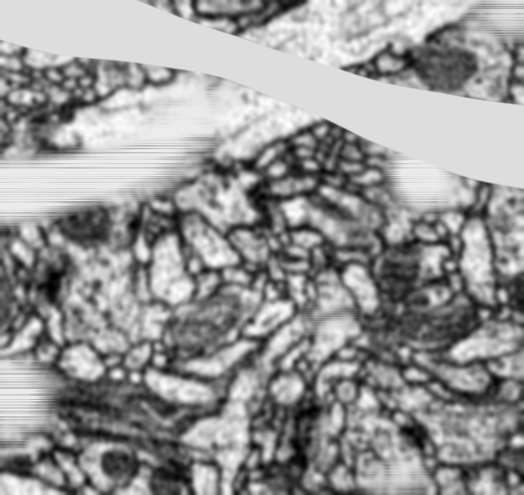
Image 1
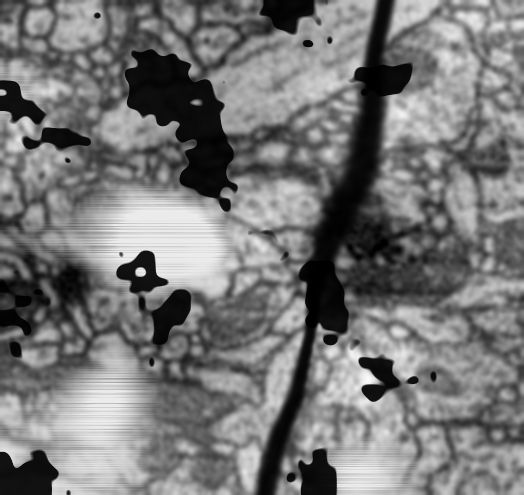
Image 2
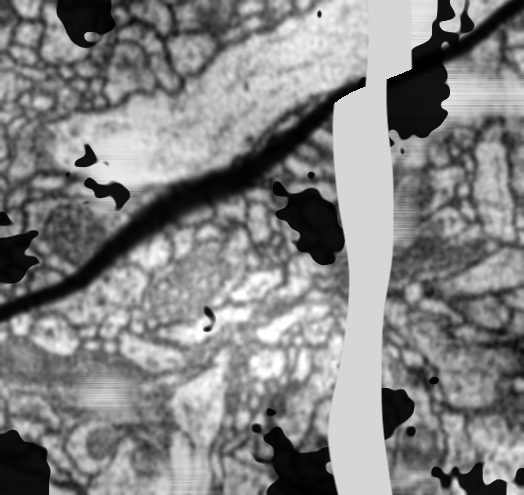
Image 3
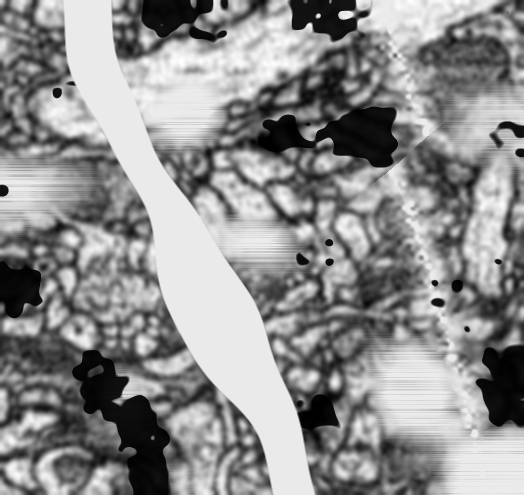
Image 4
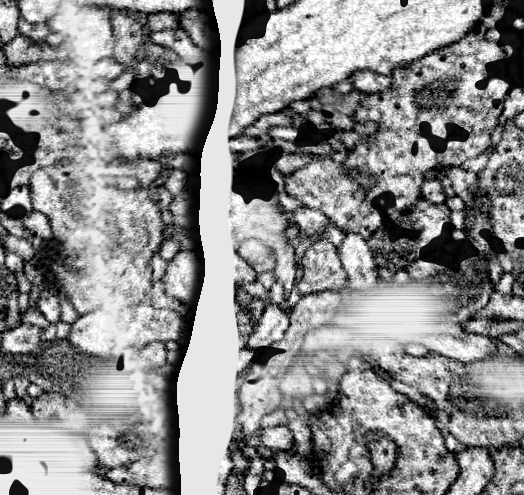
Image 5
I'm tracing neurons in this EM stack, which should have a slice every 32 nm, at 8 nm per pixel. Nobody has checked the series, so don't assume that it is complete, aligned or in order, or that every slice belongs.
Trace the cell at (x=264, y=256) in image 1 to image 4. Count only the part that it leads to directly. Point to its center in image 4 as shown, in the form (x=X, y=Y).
(x=290, y=203)

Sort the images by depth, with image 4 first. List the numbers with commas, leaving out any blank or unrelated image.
4, 3, 1, 2, 5

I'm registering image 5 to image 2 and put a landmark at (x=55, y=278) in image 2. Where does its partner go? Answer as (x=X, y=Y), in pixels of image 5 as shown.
(x=40, y=261)

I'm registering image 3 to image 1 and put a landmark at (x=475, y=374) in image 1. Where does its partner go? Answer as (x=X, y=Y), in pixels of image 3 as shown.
(x=487, y=307)

